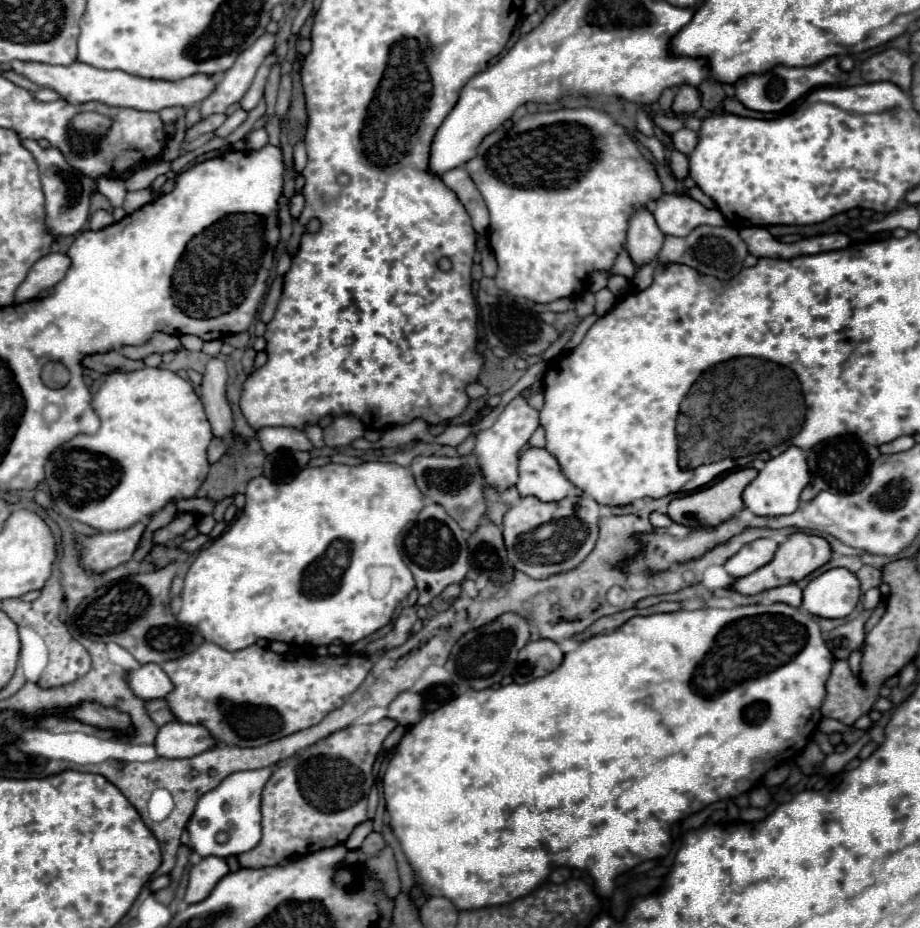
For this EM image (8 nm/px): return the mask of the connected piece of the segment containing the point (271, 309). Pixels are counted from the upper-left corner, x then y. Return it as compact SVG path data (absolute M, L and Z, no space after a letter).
M277 277L277 279L273 281L271 289L269 289L269 295L267 295L265 305L263 305L263 311L261 311L261 319L263 319L265 323L269 323L269 321L273 319L273 313L275 313L275 307L277 307L279 295L281 295L281 287L283 287L283 283L281 283L281 279Z

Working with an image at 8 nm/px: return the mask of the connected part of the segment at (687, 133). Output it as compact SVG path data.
M683 127L683 129L679 129L679 131L673 133L673 143L675 143L675 147L681 153L689 155L695 149L695 145L697 145L697 133L691 131L691 129L687 129L687 127Z

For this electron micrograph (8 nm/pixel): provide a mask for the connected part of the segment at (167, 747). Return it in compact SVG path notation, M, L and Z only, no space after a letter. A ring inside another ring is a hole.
M169 721L159 727L159 733L155 737L155 751L165 759L195 757L213 745L213 737L209 737L201 725L181 725L177 721Z

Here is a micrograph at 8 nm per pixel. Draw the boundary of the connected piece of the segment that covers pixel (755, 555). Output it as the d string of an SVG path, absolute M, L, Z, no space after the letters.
M755 539L725 563L725 571L733 579L745 577L757 571L759 567L767 565L773 559L775 551L777 551L777 543L773 539Z

